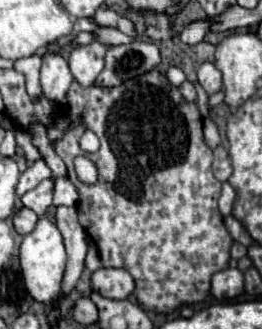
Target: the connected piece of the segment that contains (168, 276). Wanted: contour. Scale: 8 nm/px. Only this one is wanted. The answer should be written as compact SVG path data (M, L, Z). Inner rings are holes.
M153 69L137 79L127 79L117 87L81 87L73 81L65 109L59 117L79 119L75 127L69 127L69 131L57 139L53 149L65 161L67 177L79 191L79 223L95 241L103 267L121 267L135 279L133 297L145 311L173 313L181 305L205 301L209 295L211 275L225 269L229 263L233 239L217 209L221 183L211 171L213 153L203 141L203 117L197 105L189 105L181 97L179 89L171 87L167 77ZM87 129L101 141L101 149L97 153L85 153L79 147L79 139ZM77 155L85 155L97 165L99 181L95 185L85 185L77 179L73 171L73 159Z

